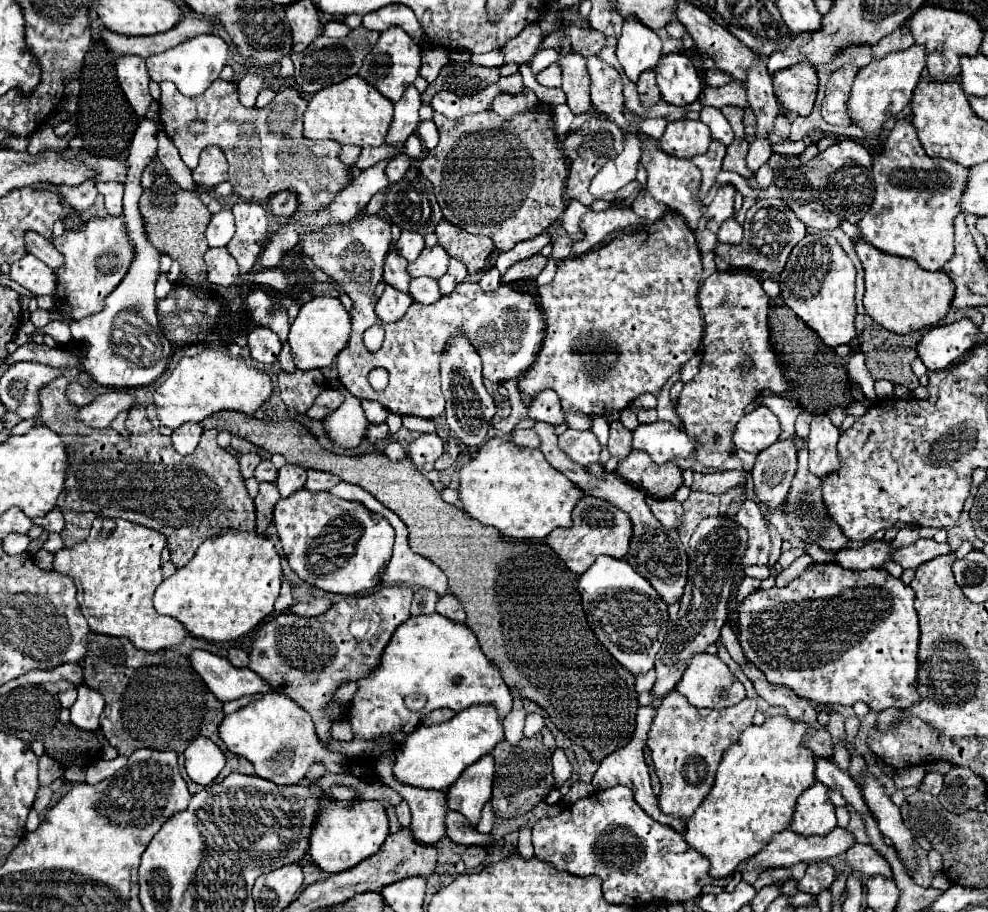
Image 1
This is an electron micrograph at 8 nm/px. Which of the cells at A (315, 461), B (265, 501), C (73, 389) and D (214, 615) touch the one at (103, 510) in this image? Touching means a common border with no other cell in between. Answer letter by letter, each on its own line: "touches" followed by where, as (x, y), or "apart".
A: touches (212, 428)
B: touches (254, 513)
C: touches (67, 397)
D: touches (214, 536)

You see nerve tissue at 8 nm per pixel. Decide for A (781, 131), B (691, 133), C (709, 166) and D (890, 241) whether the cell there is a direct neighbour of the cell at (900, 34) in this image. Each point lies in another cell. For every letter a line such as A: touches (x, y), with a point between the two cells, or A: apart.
A: apart
B: apart
C: apart
D: apart

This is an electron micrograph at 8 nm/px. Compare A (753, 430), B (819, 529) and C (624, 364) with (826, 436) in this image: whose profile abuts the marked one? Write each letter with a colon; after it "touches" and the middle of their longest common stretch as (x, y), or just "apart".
A: apart
B: touches (811, 472)
C: apart

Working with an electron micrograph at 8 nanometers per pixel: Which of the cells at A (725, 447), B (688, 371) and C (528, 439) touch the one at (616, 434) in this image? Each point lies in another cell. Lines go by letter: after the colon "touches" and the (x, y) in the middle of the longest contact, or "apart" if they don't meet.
A: apart
B: apart
C: apart

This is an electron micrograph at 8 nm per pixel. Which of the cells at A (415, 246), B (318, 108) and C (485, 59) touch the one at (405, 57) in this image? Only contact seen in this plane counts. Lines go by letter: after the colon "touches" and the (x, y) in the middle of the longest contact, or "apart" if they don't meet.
A: apart
B: touches (376, 89)
C: apart

